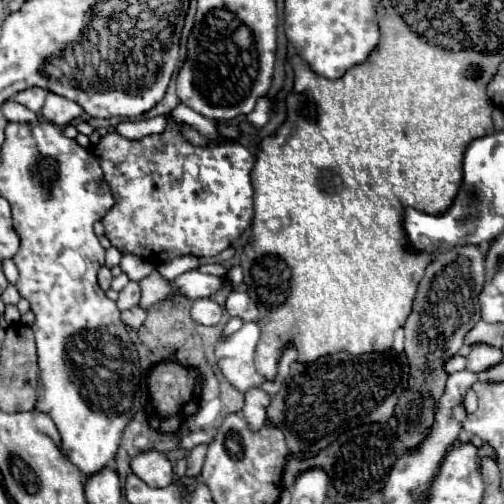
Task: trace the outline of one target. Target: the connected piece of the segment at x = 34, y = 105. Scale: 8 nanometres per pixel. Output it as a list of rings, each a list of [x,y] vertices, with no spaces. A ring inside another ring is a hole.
[[[30,87],[26,91],[20,91],[14,95],[14,101],[22,103],[24,107],[28,107],[30,111],[40,111],[42,105],[44,105],[44,99],[46,99],[48,91],[46,89],[40,89],[40,87]]]

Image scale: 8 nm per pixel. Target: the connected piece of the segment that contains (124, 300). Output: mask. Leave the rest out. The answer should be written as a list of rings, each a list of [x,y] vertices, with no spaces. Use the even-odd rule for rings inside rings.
[[[130,281],[120,293],[118,293],[118,309],[132,309],[140,301],[140,287],[136,281]]]

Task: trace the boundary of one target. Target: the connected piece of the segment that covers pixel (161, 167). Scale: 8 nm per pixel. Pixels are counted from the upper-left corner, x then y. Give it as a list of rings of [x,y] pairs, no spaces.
[[[168,121],[168,127],[164,133],[160,135],[150,135],[144,137],[140,141],[128,141],[118,133],[108,133],[100,139],[100,143],[94,147],[94,155],[100,161],[100,167],[104,171],[104,179],[108,181],[114,197],[116,197],[116,205],[110,209],[110,213],[102,219],[104,227],[106,227],[106,237],[110,239],[110,243],[120,251],[120,253],[132,253],[132,255],[140,255],[144,259],[148,259],[150,263],[164,263],[170,261],[174,257],[180,255],[194,255],[194,257],[214,257],[220,251],[224,251],[226,247],[232,245],[232,241],[236,241],[246,229],[248,223],[252,223],[252,183],[250,183],[250,171],[254,167],[254,157],[252,153],[242,147],[240,143],[228,143],[228,145],[210,145],[210,147],[194,147],[190,145],[182,135],[180,135],[180,125],[174,121]]]

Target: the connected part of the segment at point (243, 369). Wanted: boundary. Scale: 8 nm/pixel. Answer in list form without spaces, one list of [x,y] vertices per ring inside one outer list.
[[[244,323],[244,327],[230,337],[220,337],[216,343],[218,369],[242,393],[264,383],[264,377],[256,371],[250,357],[250,323]]]

